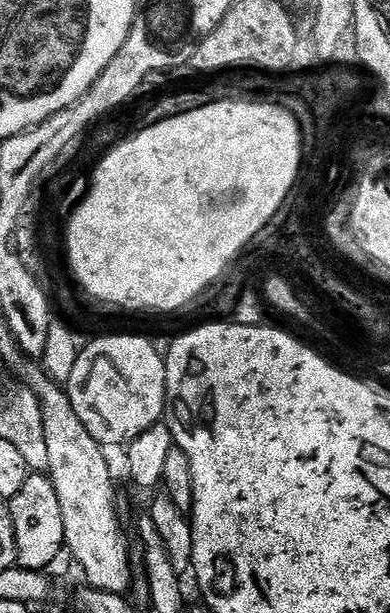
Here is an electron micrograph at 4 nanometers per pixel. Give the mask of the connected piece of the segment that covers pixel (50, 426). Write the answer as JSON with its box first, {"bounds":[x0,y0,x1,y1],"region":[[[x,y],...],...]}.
{"bounds":[21,363,133,594],"region":[[[25,363],[21,373],[25,376],[24,388],[37,396],[43,413],[43,435],[47,435],[47,475],[52,479],[55,495],[59,495],[59,508],[63,510],[63,531],[65,548],[71,551],[74,566],[85,576],[84,584],[90,589],[107,593],[128,594],[129,584],[133,581],[133,569],[129,566],[129,547],[125,543],[125,533],[121,530],[121,521],[117,518],[117,489],[113,486],[113,473],[109,470],[106,450],[83,427],[83,419],[75,415],[71,399],[64,388],[61,389],[37,366],[37,363]]]}

